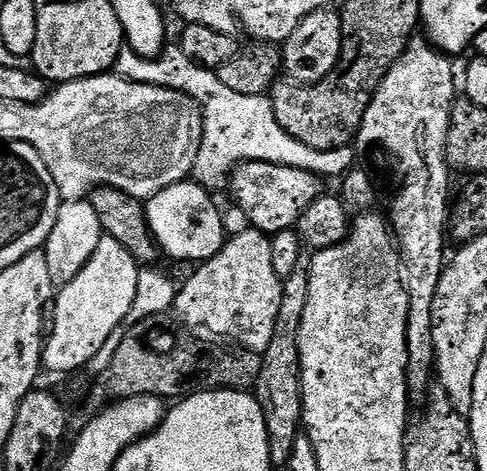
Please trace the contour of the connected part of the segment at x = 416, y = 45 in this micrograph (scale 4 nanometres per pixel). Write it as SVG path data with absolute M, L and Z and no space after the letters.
M423 37L412 38L408 48L392 63L387 75L380 81L365 117L360 121L359 132L363 135L363 143L353 143L354 147L367 147L367 143L387 143L395 155L399 155L399 163L403 163L403 175L407 175L407 183L401 189L394 189L387 212L387 219L399 249L400 266L403 269L403 283L409 297L409 317L407 318L407 389L412 400L419 399L433 383L435 370L435 342L433 341L433 301L436 299L437 285L447 259L443 247L447 242L451 196L449 189L449 169L447 158L447 134L451 128L451 113L457 103L455 95L455 71L451 68L452 60L444 52L429 45Z

